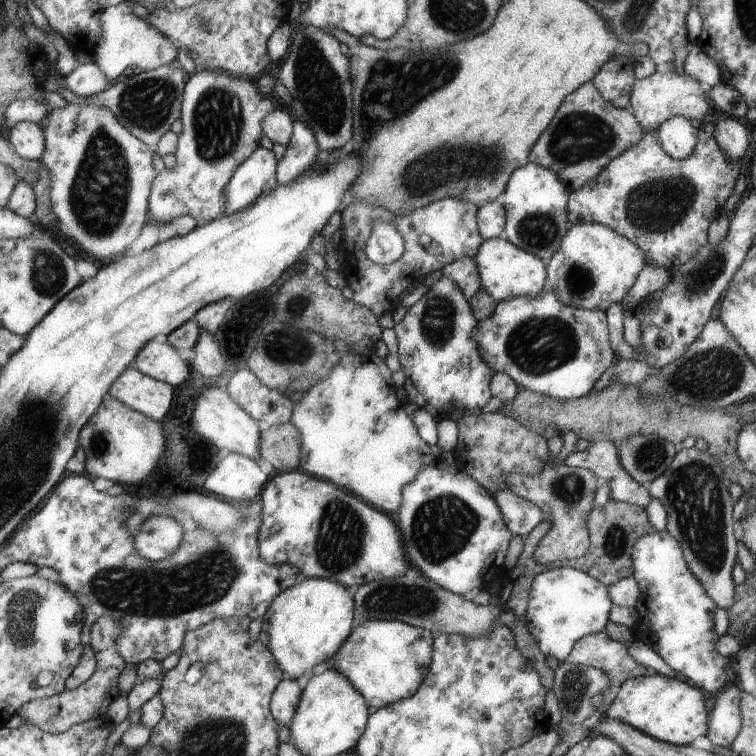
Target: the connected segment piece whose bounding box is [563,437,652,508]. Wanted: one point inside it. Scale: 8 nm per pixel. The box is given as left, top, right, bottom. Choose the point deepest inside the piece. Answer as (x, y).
(600, 458)

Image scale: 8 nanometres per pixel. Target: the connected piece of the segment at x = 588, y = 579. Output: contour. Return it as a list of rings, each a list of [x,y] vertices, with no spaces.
[[[555,565],[538,573],[533,581],[528,611],[522,621],[534,637],[540,651],[565,661],[582,638],[602,632],[608,624],[608,614],[613,603],[608,588],[596,577],[569,566]]]

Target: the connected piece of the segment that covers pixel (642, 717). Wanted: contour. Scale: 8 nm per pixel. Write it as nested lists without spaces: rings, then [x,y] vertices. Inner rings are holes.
[[[650,674],[626,680],[610,708],[603,714],[606,718],[620,720],[655,740],[677,746],[692,745],[692,740],[696,740],[698,736],[706,736],[708,732],[708,710],[702,692],[696,685],[690,686],[688,682],[674,677]]]

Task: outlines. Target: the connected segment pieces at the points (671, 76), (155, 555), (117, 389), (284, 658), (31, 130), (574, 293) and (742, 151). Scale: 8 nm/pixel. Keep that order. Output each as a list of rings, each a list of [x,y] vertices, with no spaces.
[[[672,69],[672,71],[664,74],[654,72],[652,76],[637,80],[629,108],[645,131],[661,128],[666,120],[677,115],[700,123],[700,118],[704,118],[704,114],[708,112],[710,106],[708,106],[708,100],[704,96],[704,88],[698,82],[700,80],[697,77],[690,76],[684,70]]]
[[[153,514],[134,536],[134,545],[145,560],[166,559],[181,547],[182,536],[185,536],[185,530],[182,528],[169,514]]]
[[[131,366],[123,375],[118,376],[108,395],[153,420],[162,420],[170,410],[174,387],[164,381],[153,380]]]
[[[300,577],[297,584],[282,592],[266,612],[262,624],[262,631],[268,634],[270,639],[268,648],[276,658],[281,672],[286,672],[290,676],[290,680],[293,679],[297,682],[304,673],[312,672],[319,664],[323,662],[328,664],[353,633],[354,606],[355,602],[352,602],[352,596],[346,592],[346,586],[322,578]]]
[[[23,121],[14,124],[8,132],[8,140],[22,159],[38,161],[46,150],[43,127],[38,123]]]
[[[599,223],[572,225],[562,238],[556,257],[546,262],[548,285],[545,291],[556,293],[558,301],[570,307],[606,311],[612,304],[622,302],[647,261],[645,253],[633,241],[608,226]]]
[[[730,116],[720,118],[715,125],[716,140],[729,160],[734,160],[734,162],[744,160],[748,146],[750,146],[746,126],[740,120]]]

